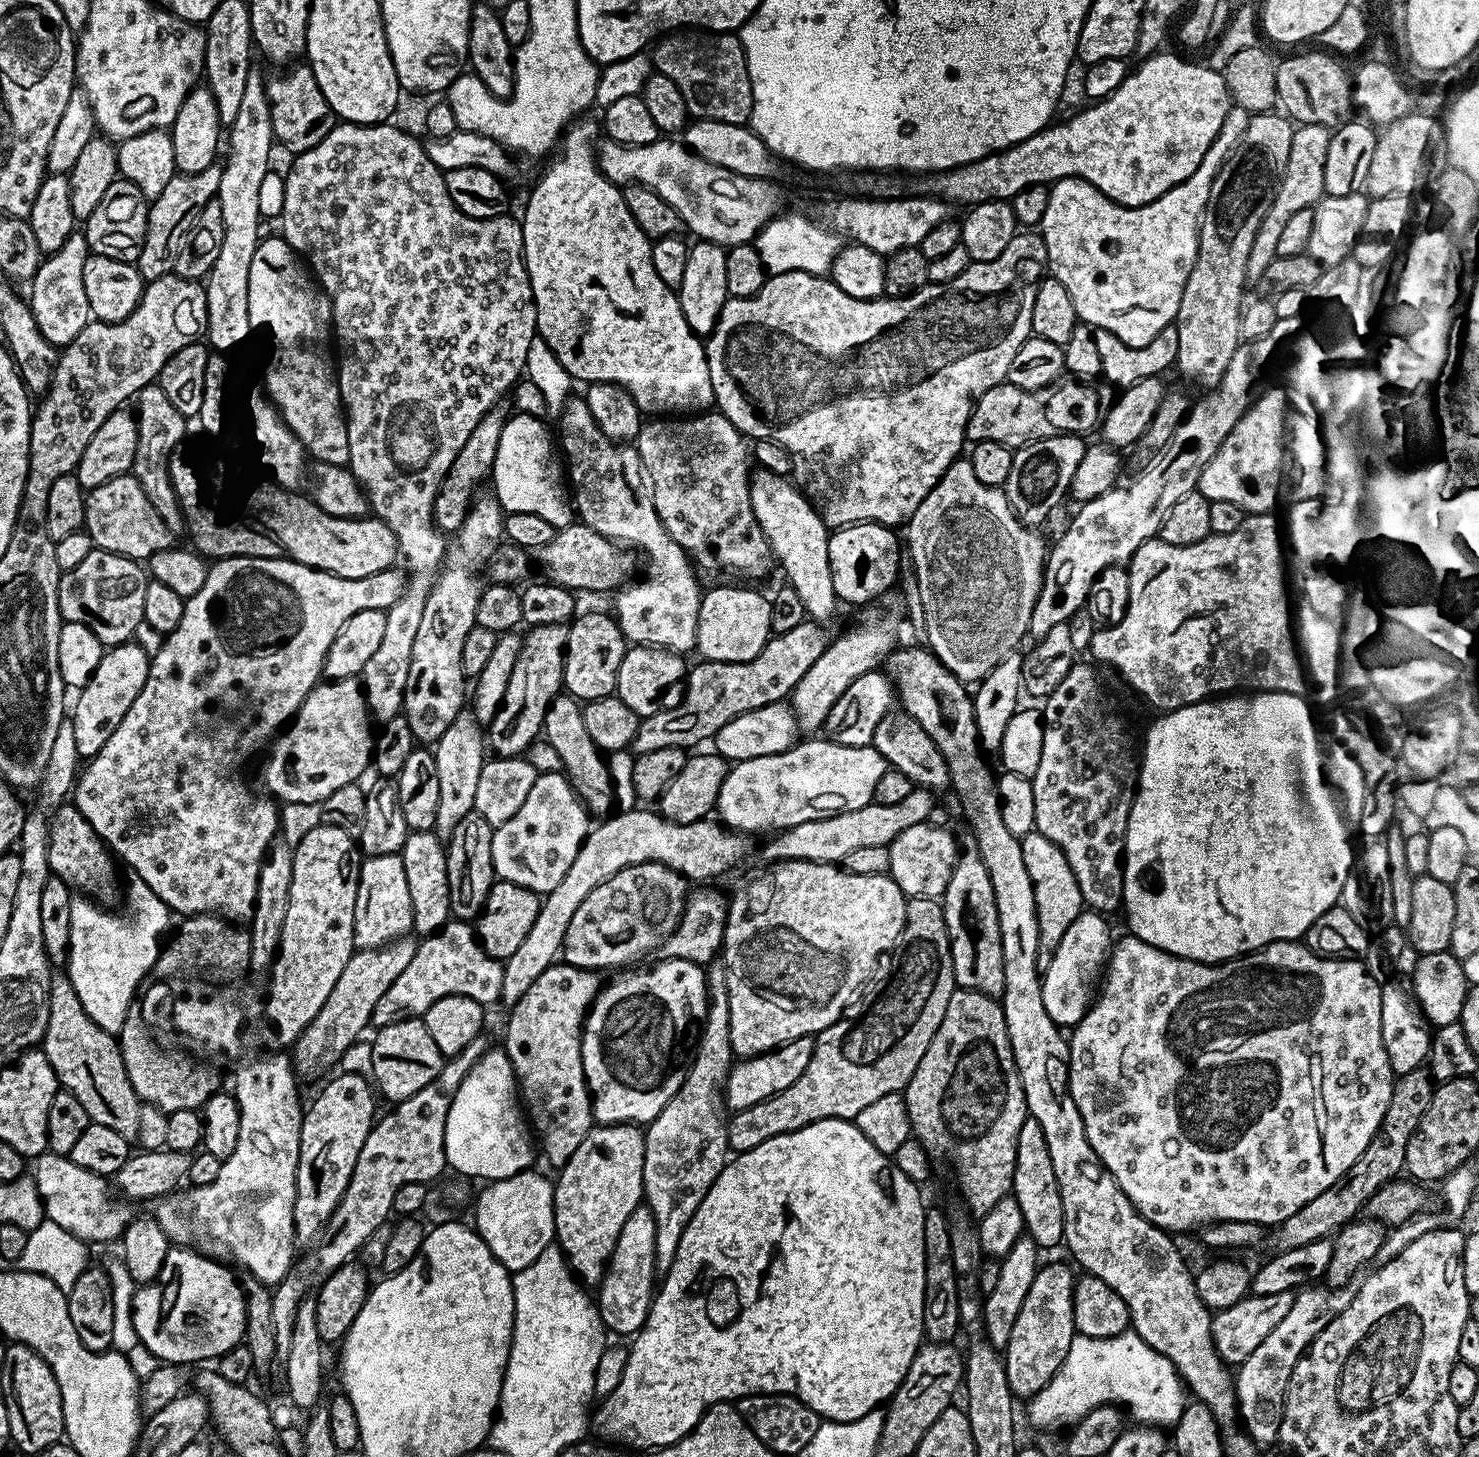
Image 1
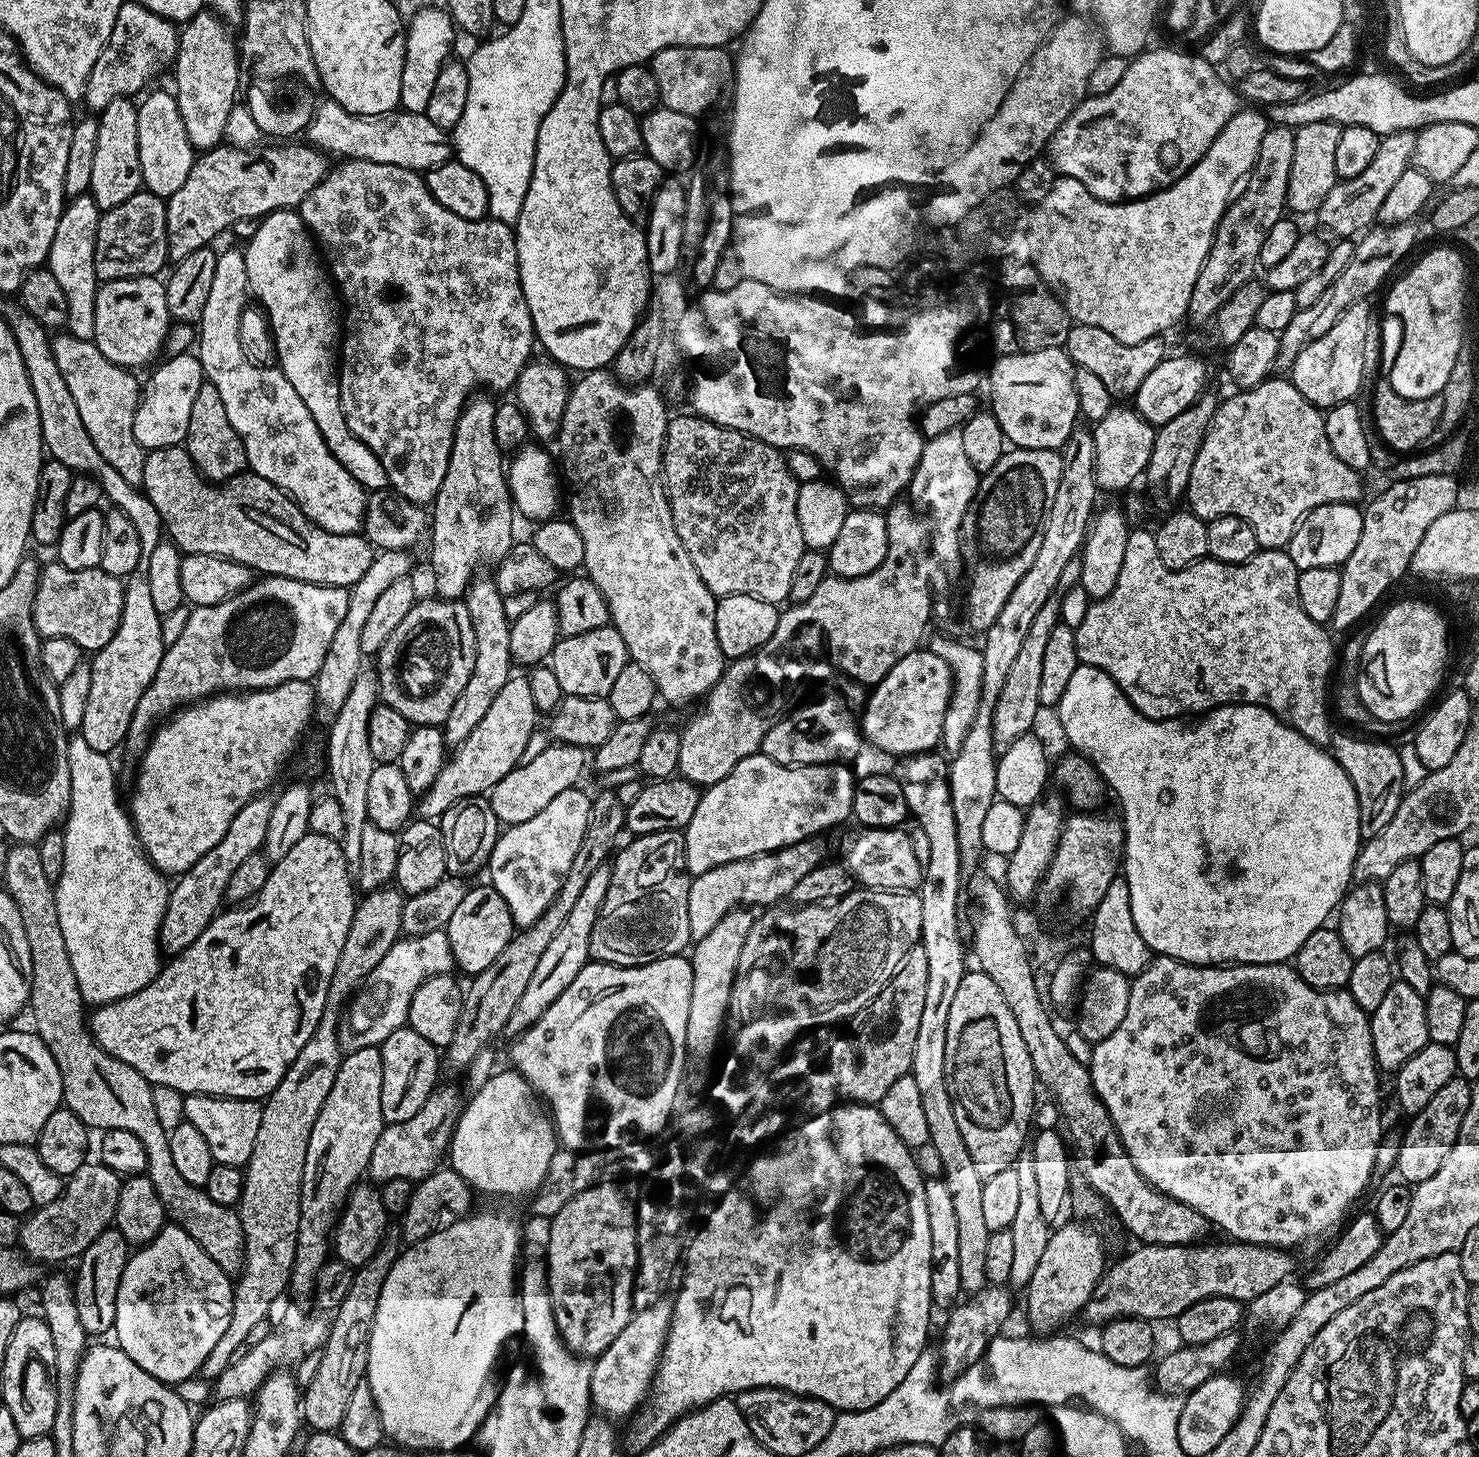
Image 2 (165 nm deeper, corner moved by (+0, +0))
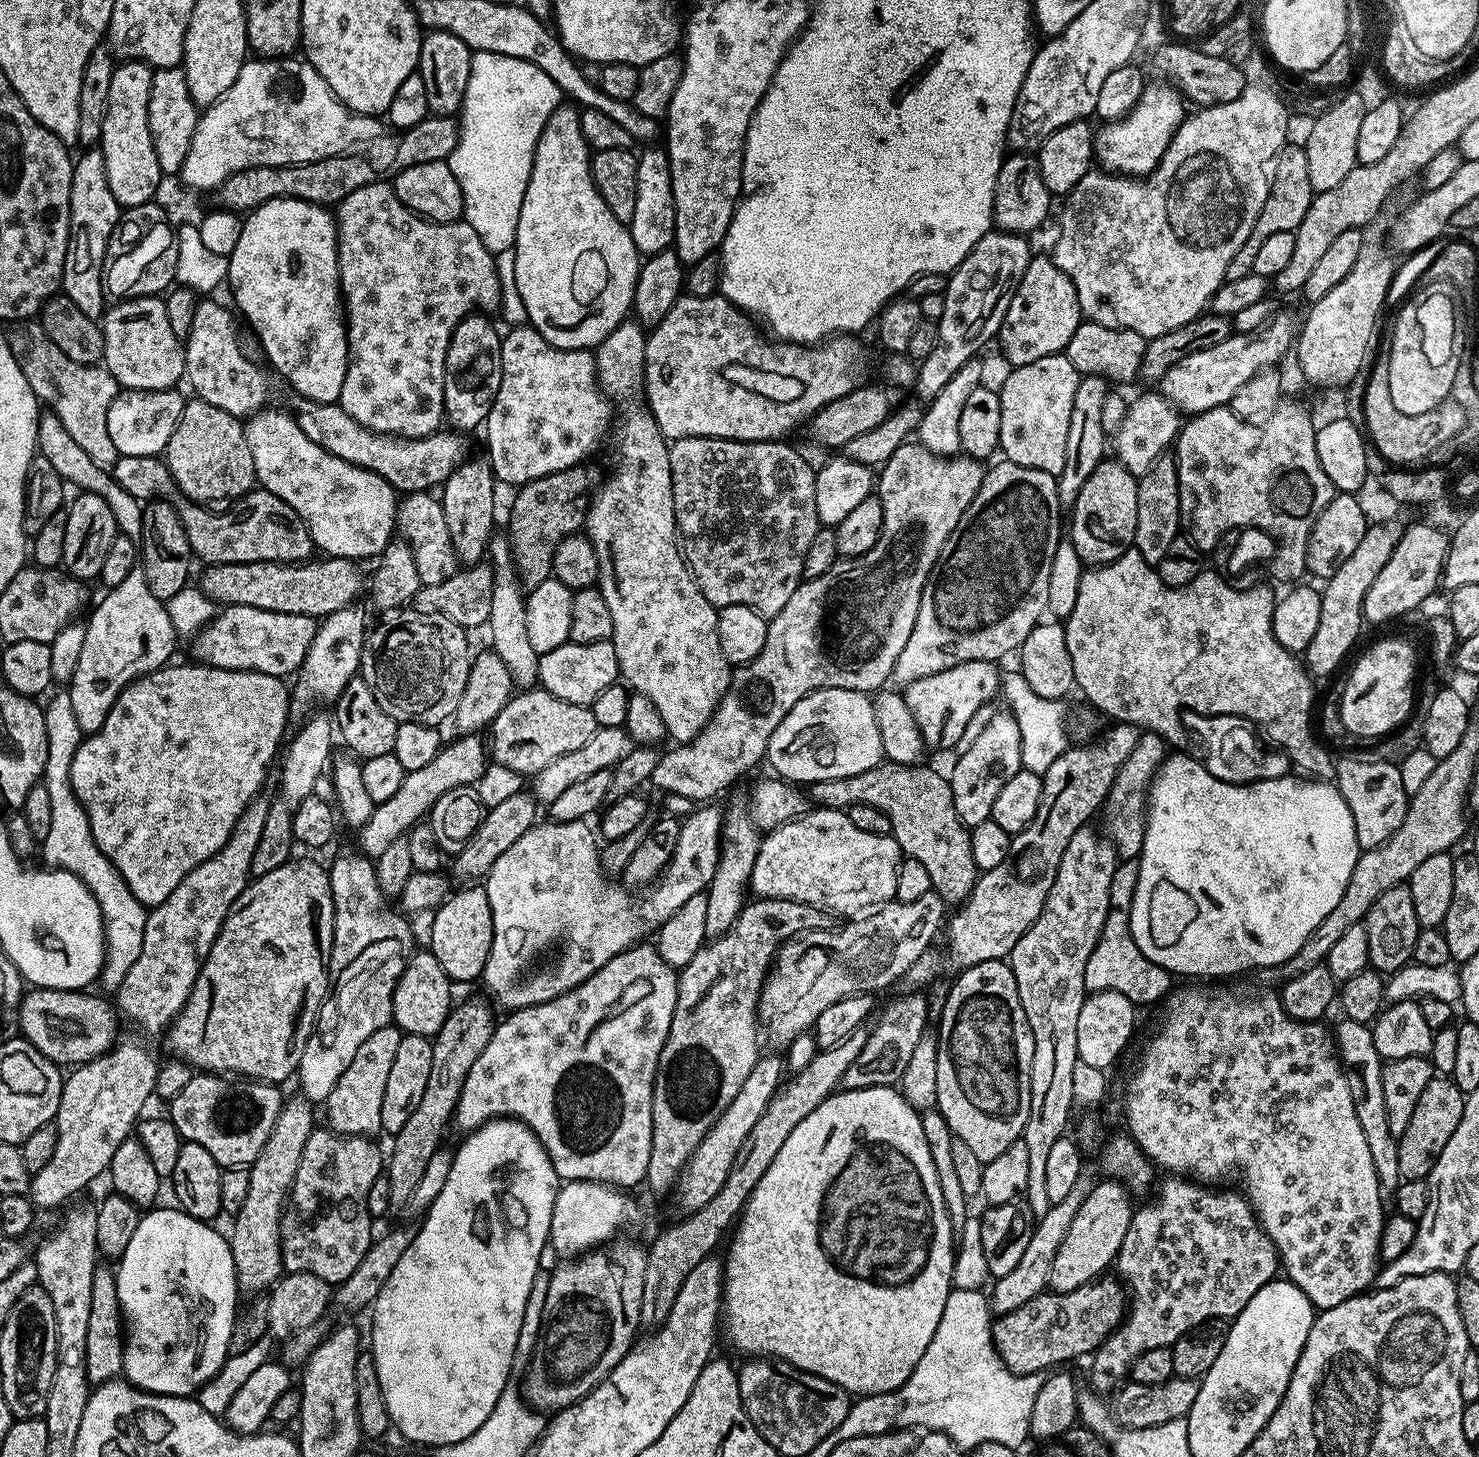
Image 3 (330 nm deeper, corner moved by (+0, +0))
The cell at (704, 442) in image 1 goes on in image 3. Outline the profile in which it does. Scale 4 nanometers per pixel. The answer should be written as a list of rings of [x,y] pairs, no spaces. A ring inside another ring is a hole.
[[[691,436],[673,440],[668,445],[674,514],[676,515],[678,536],[682,541],[684,558],[692,570],[692,577],[696,580],[696,585],[702,590],[702,594],[713,608],[717,610],[726,606],[745,604],[751,608],[757,608],[766,618],[774,617],[778,614],[778,610],[782,610],[782,606],[786,606],[786,602],[790,602],[790,594],[794,594],[794,590],[798,590],[798,586],[804,580],[803,563],[806,561],[807,550],[810,548],[810,542],[822,527],[815,505],[816,472],[804,461],[802,453],[795,452],[790,445],[784,443],[788,442],[780,440],[719,440],[713,436]]]

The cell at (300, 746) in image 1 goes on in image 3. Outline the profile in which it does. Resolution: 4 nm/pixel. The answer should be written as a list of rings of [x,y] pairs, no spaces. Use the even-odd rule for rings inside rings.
[[[199,662],[176,663],[169,663],[156,672],[139,676],[132,684],[126,685],[122,694],[114,702],[114,706],[108,711],[108,717],[102,727],[81,739],[70,766],[72,789],[78,802],[82,802],[86,810],[96,845],[102,850],[102,854],[106,854],[106,858],[110,858],[118,874],[122,874],[134,898],[138,898],[138,902],[142,902],[145,906],[166,902],[166,898],[174,894],[182,878],[186,878],[190,870],[206,862],[230,838],[238,818],[246,810],[249,802],[261,795],[263,788],[260,787],[268,776],[268,767],[271,766],[272,759],[275,756],[277,759],[281,751],[282,741],[285,739],[284,727],[288,724],[288,716],[290,717],[290,688],[289,685],[284,685],[287,683],[279,676],[246,670],[226,670],[215,668],[213,664]]]

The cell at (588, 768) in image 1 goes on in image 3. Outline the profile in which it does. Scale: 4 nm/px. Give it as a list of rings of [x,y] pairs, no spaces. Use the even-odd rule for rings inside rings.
[[[500,538],[493,539],[492,543],[488,545],[487,555],[490,557],[491,567],[498,570],[496,597],[490,608],[490,618],[486,625],[487,631],[492,631],[490,648],[502,658],[502,662],[506,662],[506,668],[510,670],[513,685],[520,690],[531,690],[537,687],[540,678],[541,653],[534,650],[534,645],[530,642],[526,630],[526,606],[524,605],[526,592],[516,579],[513,545],[508,545]]]

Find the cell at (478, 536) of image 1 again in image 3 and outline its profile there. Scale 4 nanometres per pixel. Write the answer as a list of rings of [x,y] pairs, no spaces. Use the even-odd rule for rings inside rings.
[[[469,314],[466,318],[462,318],[462,322],[458,322],[458,326],[454,330],[454,334],[450,338],[450,346],[446,350],[446,374],[444,375],[444,415],[447,423],[453,429],[459,430],[464,434],[472,434],[476,427],[483,425],[487,421],[490,414],[490,406],[494,406],[494,398],[498,394],[498,386],[502,386],[502,358],[500,357],[500,342],[502,339],[501,333],[496,333],[496,328],[487,320],[487,315],[484,314]]]

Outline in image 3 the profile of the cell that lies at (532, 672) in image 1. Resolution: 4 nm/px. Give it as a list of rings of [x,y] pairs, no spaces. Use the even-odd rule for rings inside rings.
[[[476,734],[461,735],[456,738],[460,740],[454,741],[453,744],[445,743],[434,762],[422,766],[422,770],[405,772],[402,786],[398,786],[397,792],[386,798],[386,802],[377,804],[366,823],[360,825],[359,851],[368,858],[382,855],[394,842],[398,842],[398,838],[407,835],[431,813],[432,807],[438,802],[438,798],[442,798],[442,794],[446,794],[446,790],[475,785],[490,763],[489,749],[480,738]]]

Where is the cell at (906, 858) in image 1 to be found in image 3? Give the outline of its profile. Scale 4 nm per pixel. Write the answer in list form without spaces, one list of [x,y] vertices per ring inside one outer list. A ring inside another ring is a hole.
[[[817,807],[790,821],[789,824],[783,824],[781,828],[771,829],[761,839],[750,888],[753,893],[756,892],[757,897],[765,900],[797,900],[822,908],[837,917],[844,916],[840,918],[856,918],[861,915],[862,910],[875,909],[879,905],[889,903],[895,897],[901,861],[900,847],[892,836],[866,834],[866,830],[858,830],[858,826],[850,822],[847,811]]]

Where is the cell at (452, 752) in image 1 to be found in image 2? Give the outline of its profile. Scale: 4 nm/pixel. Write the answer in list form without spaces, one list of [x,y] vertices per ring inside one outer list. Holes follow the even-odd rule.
[[[477,574],[472,577],[468,591],[463,597],[464,604],[470,610],[470,622],[474,626],[474,670],[470,670],[470,682],[466,682],[462,694],[458,694],[454,706],[450,706],[450,714],[446,714],[446,722],[442,725],[445,745],[461,744],[482,722],[486,709],[494,702],[494,697],[506,686],[508,677],[513,675],[514,661],[510,654],[510,621],[504,610],[504,597],[496,589],[496,581],[491,575]]]

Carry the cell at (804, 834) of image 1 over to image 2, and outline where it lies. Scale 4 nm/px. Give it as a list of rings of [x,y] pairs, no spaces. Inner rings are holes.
[[[813,838],[779,848],[766,854],[751,856],[745,860],[726,862],[722,866],[714,866],[714,870],[706,870],[706,874],[692,876],[690,898],[686,898],[686,910],[690,918],[690,934],[693,941],[706,938],[710,929],[717,922],[726,918],[730,910],[741,906],[776,906],[780,899],[791,897],[794,886],[799,880],[806,878],[810,870],[825,863],[823,839]]]

